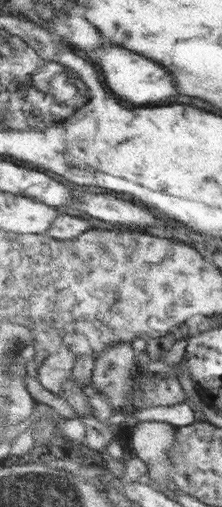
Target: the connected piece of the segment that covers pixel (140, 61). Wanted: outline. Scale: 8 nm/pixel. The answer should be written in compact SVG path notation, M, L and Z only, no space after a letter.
M105 45L88 56L93 57L94 61L101 66L108 89L115 93L117 97L125 99L127 103L147 105L147 103L165 101L169 97L177 97L180 93L180 89L175 85L173 75L167 73L167 69L161 63L157 63L157 61L145 57L145 55L139 55L139 53L135 55L133 51L121 46Z

